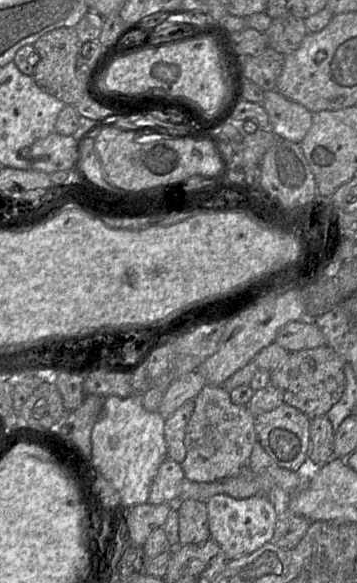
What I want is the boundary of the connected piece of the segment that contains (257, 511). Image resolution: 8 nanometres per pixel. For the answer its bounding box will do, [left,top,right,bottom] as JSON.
[205,494,279,561]

